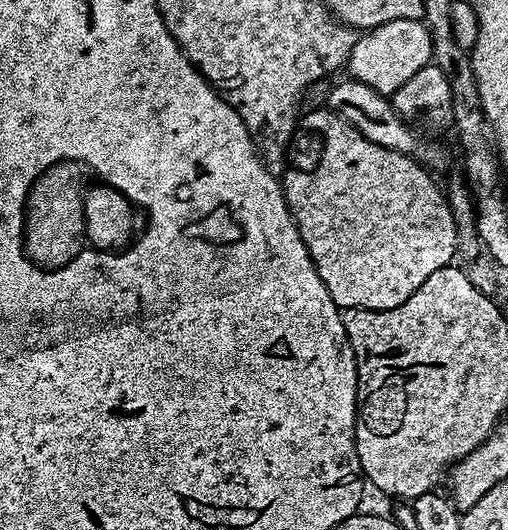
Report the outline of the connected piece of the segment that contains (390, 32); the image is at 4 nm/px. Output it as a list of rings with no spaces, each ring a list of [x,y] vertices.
[[[393,19],[393,23],[385,23],[376,29],[360,32],[356,36],[353,51],[345,69],[346,72],[351,72],[348,74],[354,80],[373,87],[373,91],[377,91],[382,97],[390,98],[391,94],[397,91],[397,87],[402,87],[409,79],[413,79],[413,75],[417,75],[417,71],[421,71],[421,67],[430,64],[432,64],[431,35],[424,22],[413,19]]]

